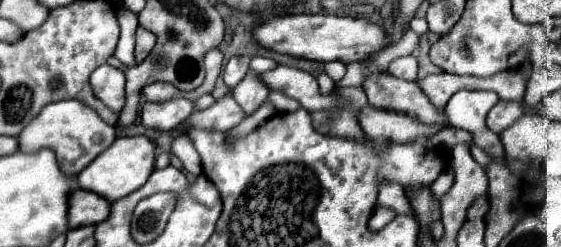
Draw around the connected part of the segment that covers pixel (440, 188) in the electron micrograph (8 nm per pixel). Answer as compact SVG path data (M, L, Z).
M449 167L441 177L437 177L437 181L431 185L431 193L437 201L441 201L441 197L451 189L453 185L453 169Z

